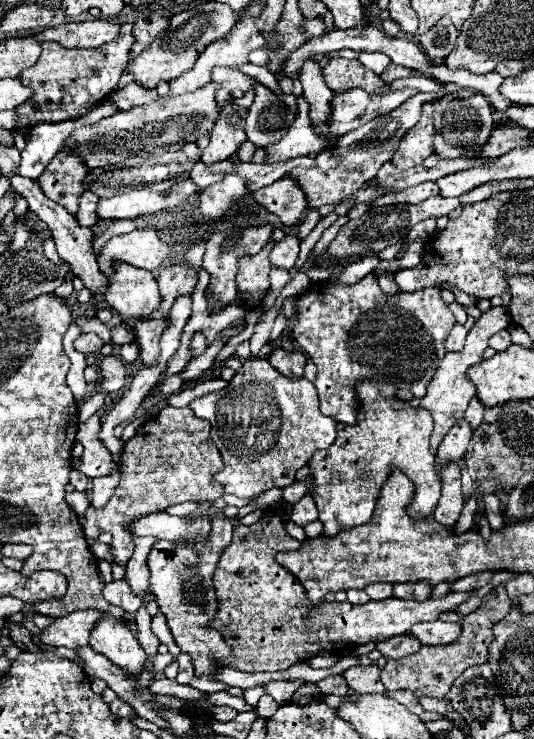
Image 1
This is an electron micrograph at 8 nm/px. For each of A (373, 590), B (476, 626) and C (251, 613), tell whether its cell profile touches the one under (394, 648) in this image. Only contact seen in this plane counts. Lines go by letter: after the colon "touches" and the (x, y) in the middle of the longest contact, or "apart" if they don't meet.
A: apart
B: touches (406, 655)
C: touches (392, 637)

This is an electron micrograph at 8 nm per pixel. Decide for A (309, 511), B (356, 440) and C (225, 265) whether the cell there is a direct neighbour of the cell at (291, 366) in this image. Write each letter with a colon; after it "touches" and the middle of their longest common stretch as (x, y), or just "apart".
A: apart
B: apart
C: apart

